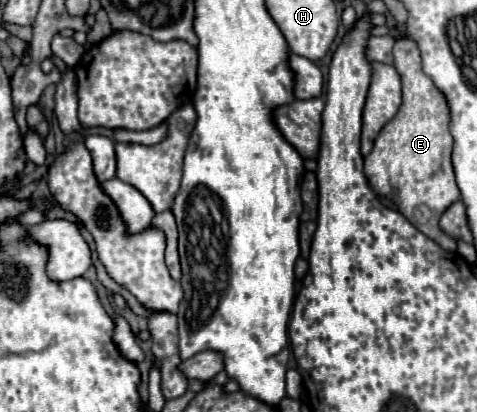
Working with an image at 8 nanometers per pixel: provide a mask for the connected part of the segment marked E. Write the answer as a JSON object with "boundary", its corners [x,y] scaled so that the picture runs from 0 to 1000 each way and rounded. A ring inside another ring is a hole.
{"boundary":[[[839,95],[826,104],[826,163],[843,192],[843,255],[839,255],[834,274],[826,279],[826,289],[813,294],[809,308],[792,323],[776,376],[763,381],[763,420],[788,473],[818,483],[834,502],[834,512],[843,522],[851,522],[851,532],[860,532],[860,541],[868,541],[868,551],[876,551],[893,575],[910,580],[931,609],[952,614],[956,585],[948,575],[935,575],[935,566],[918,551],[927,517],[964,483],[964,459],[956,449],[948,391],[943,391],[948,328],[939,318],[939,255],[935,255],[931,231],[885,177],[885,143],[881,143],[876,114],[864,95]],[[885,507],[901,512],[897,532],[893,532],[893,517],[881,517]]]}

